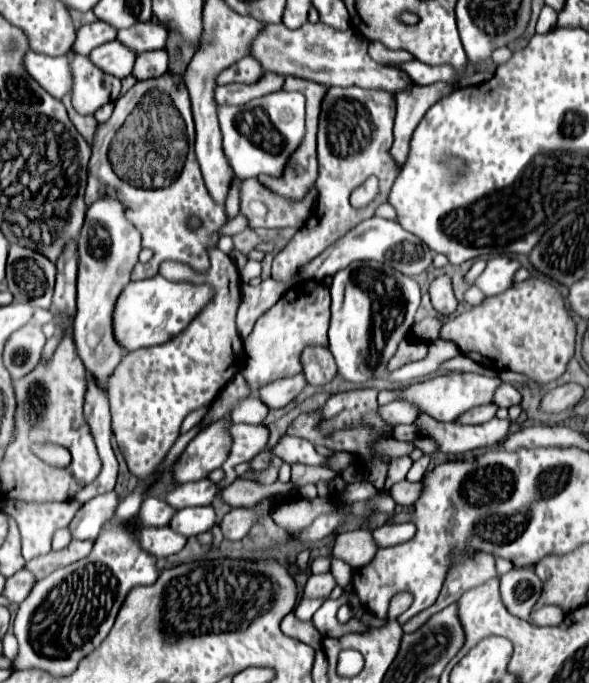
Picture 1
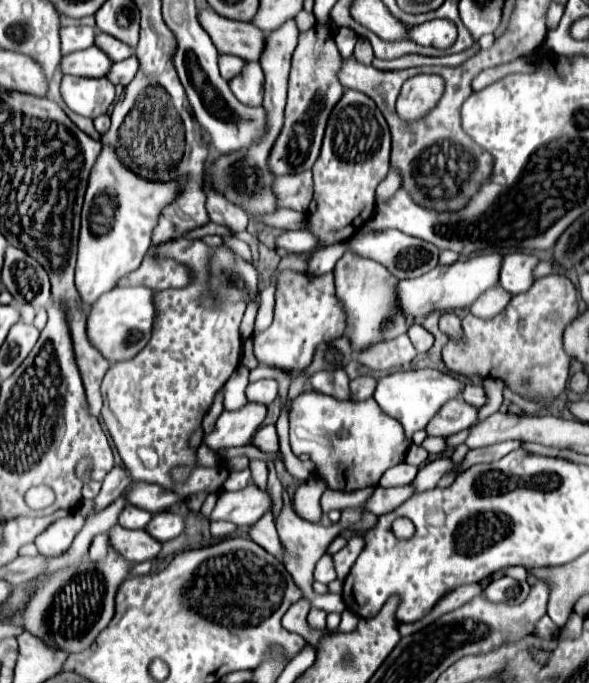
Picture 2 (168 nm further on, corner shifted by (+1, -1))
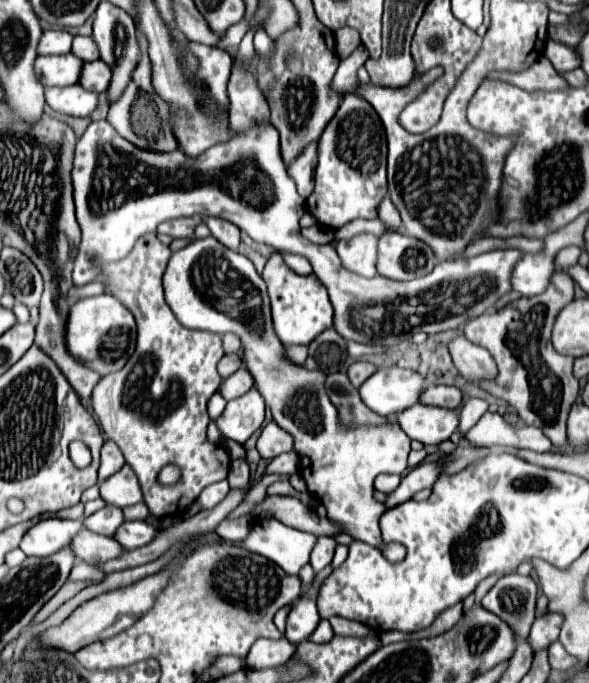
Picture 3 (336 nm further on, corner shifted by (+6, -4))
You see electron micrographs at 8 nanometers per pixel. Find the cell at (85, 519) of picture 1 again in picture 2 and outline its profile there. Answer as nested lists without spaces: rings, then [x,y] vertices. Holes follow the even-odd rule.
[[[113,466],[113,470],[103,478],[103,486],[99,496],[95,498],[95,512],[103,510],[107,504],[111,504],[113,500],[117,500],[129,486],[131,478],[129,478],[129,470],[125,466]]]

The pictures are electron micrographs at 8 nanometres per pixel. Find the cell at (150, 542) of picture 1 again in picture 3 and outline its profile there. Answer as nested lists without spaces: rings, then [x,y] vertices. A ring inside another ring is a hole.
[[[82,529],[72,539],[72,549],[76,549],[76,557],[80,557],[92,565],[108,563],[126,551],[114,537],[92,533],[88,529]]]

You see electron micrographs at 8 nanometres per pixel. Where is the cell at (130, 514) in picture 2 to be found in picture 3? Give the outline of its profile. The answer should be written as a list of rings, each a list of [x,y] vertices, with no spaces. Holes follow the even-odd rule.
[[[106,505],[104,509],[96,511],[94,515],[90,515],[88,519],[84,519],[84,525],[100,535],[114,535],[118,531],[118,527],[124,523],[124,513],[122,509],[116,509],[112,505]]]

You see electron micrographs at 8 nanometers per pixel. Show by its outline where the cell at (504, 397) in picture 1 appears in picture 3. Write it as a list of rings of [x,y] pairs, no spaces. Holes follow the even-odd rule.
[[[430,385],[422,397],[422,403],[436,405],[436,407],[448,407],[458,409],[464,403],[464,395],[458,387],[448,385]]]

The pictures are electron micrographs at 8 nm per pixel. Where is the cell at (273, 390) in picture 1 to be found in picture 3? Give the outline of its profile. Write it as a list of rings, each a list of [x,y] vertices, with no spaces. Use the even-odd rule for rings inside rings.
[[[240,367],[234,375],[230,375],[228,379],[222,381],[220,393],[224,395],[226,401],[232,401],[236,397],[242,397],[244,393],[248,393],[248,389],[252,389],[256,385],[256,381],[252,379],[250,371],[246,367]]]

